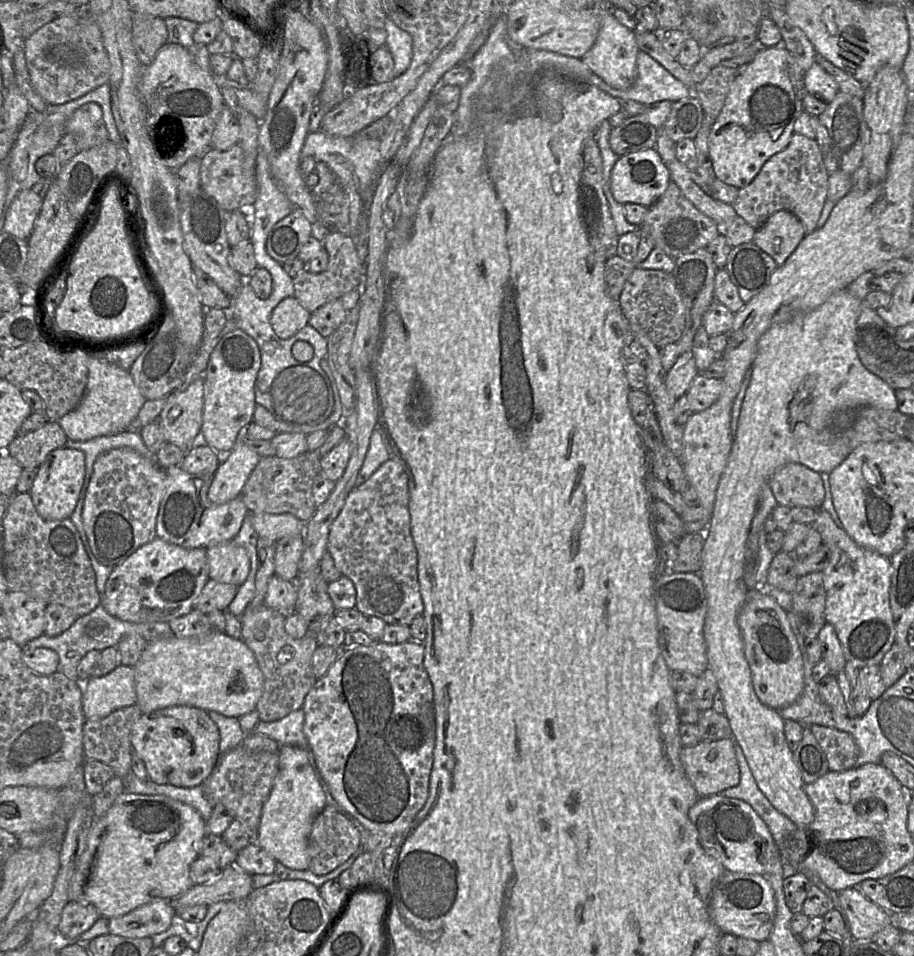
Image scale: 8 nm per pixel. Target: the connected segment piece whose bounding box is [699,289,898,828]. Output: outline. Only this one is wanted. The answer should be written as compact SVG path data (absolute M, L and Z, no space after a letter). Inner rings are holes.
M847 289L840 290L832 294L822 305L813 310L793 313L787 316L780 315L779 320L774 321L758 340L755 356L750 367L750 382L743 400L737 431L733 438L732 448L726 467L719 481L711 519L707 530L705 531L705 543L702 550L702 565L701 570L699 571L699 576L703 582L707 596L707 612L704 621L703 634L707 648L708 669L716 678L719 691L721 692L723 698L725 710L724 715L729 720L730 727L733 732L733 739L741 747L758 787L770 800L774 807L786 815L798 828L806 828L813 822L815 818L815 808L805 793L805 782L803 781L801 772L794 760L794 751L787 743L784 733L785 720L779 715L778 711L763 705L755 694L752 684L751 670L744 655L744 645L741 632L737 624L737 616L742 606L751 597L751 593L753 591L764 589L768 593L766 578L770 566L769 563L773 555L766 545L767 533L765 532L765 521L767 517L764 517L762 514L761 496L764 485L768 484L772 474L779 467L787 463L799 463L819 473L831 473L831 471L841 464L854 450L854 448L851 449L849 446L849 441L847 437L844 436L844 430L851 426L854 420L855 410L862 406L873 406L893 411L898 409L895 390L892 389L880 377L867 370L861 363L857 354L855 345L857 320L862 309L863 301L864 300L859 300L852 296Z

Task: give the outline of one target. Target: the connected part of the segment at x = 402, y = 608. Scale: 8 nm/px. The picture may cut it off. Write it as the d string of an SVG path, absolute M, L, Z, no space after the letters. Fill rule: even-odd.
M390 458L369 479L348 494L330 527L327 551L341 574L353 582L356 589L355 609L364 616L380 618L390 625L410 626L417 616L423 614L417 550L410 530L408 476L400 462Z

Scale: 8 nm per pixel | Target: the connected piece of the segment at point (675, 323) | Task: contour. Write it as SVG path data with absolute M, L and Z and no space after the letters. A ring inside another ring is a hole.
M637 266L624 284L619 305L630 326L643 331L659 348L676 343L685 330L686 306L672 273Z

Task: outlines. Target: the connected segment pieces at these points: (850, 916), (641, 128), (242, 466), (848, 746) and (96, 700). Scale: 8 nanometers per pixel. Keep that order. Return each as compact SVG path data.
M850 887L845 890L838 892L838 906L839 908L834 908L839 910L845 917L848 930L853 939L873 939L873 937L884 929L886 926L890 925L890 912L877 906L871 900L869 900L857 887Z
M645 115L628 117L611 131L609 143L618 156L655 148L659 130Z
M239 435L228 458L219 464L208 490L208 499L214 505L241 497L242 490L260 457L243 442Z
M817 724L810 727L831 771L841 772L856 766L859 747L849 733Z
M118 665L111 672L90 677L83 684L82 708L86 720L98 720L123 707L136 704L135 668Z

